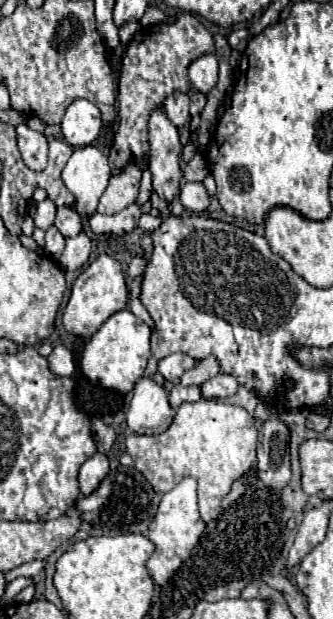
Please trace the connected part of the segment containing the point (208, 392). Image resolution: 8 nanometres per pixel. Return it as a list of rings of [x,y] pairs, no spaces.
[[[218,373],[216,377],[208,379],[202,387],[202,397],[204,399],[218,399],[218,397],[232,397],[238,391],[238,381],[232,375]]]

